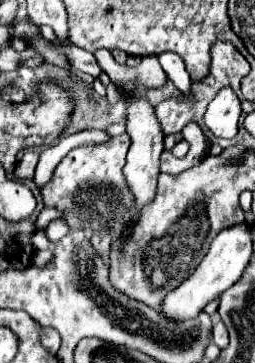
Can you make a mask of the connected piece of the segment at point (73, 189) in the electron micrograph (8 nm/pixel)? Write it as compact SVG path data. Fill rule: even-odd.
M121 134L103 144L85 144L77 146L67 154L67 160L61 160L55 168L55 174L47 186L41 188L45 206L55 206L65 212L71 232L77 228L83 230L115 230L121 232L127 220L133 214L133 198L125 184L123 166L129 150L129 136ZM93 206L99 206L93 210Z

